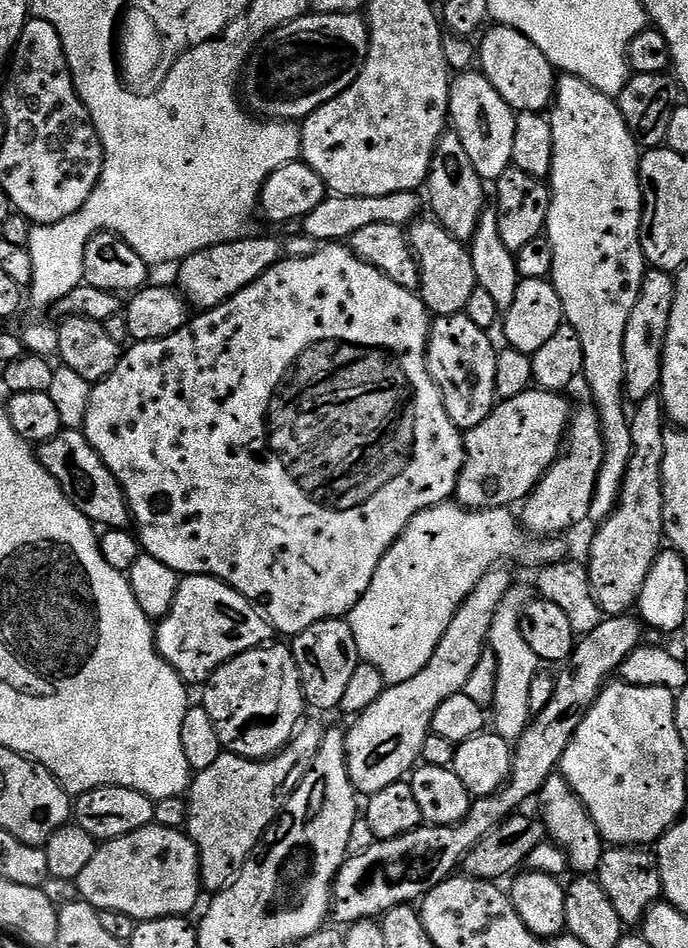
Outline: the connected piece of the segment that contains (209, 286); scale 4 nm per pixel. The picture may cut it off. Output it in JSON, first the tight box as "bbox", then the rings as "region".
{"bbox":[178,238,282,310],"region":[[[241,238],[228,244],[219,244],[201,252],[190,254],[179,261],[180,285],[178,291],[193,309],[207,310],[225,304],[234,294],[246,290],[266,270],[270,270],[282,258],[282,248],[272,240],[248,240]]]}

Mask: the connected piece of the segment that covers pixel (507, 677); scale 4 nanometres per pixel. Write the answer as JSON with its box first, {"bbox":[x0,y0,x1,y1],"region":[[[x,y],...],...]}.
{"bbox":[488,586,542,742],"region":[[[520,586],[511,588],[506,598],[502,600],[498,614],[494,614],[494,622],[490,626],[488,635],[490,650],[497,660],[496,685],[490,707],[490,724],[496,735],[509,742],[519,740],[520,735],[527,730],[533,719],[530,710],[530,682],[534,682],[536,673],[542,668],[542,662],[534,654],[534,650],[530,650],[520,625],[522,613],[529,600],[530,596],[527,596]]]}

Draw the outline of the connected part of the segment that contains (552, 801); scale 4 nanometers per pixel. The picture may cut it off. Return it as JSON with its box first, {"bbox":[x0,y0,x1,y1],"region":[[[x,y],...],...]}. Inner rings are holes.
{"bbox":[538,774,606,874],"region":[[[563,774],[552,775],[542,786],[538,803],[538,816],[544,821],[544,831],[566,854],[569,869],[576,874],[595,873],[604,857],[606,841],[567,778]]]}

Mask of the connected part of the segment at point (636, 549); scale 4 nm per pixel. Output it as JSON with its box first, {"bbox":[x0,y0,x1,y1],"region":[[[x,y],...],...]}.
{"bbox":[586,396,666,617],"region":[[[651,396],[635,405],[634,411],[630,416],[632,457],[620,498],[608,519],[597,527],[600,529],[588,548],[586,559],[592,593],[605,617],[622,616],[633,611],[636,599],[640,597],[642,582],[646,582],[646,574],[650,574],[656,555],[662,551],[666,540],[662,518],[664,406],[656,396]]]}

